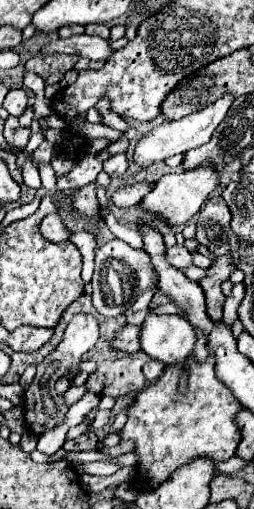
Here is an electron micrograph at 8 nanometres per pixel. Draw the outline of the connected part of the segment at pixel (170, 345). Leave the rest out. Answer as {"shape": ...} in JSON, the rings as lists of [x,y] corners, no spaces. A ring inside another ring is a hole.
{"shape":[[[149,313],[141,333],[141,349],[153,359],[175,365],[189,357],[195,345],[195,329],[185,317]]]}

